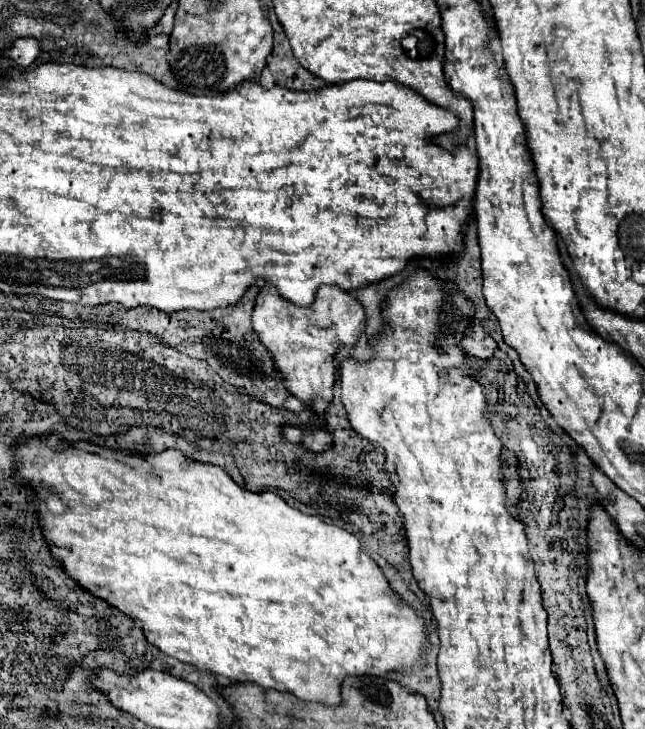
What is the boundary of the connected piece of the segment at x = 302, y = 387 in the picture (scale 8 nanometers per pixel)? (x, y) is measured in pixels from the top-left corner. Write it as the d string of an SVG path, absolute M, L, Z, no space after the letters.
M265 285L261 289L261 293L257 295L257 303L253 309L253 329L257 333L257 337L261 339L261 343L273 353L275 359L275 367L281 369L283 377L285 377L285 387L301 401L309 403L311 409L319 415L325 413L325 407L329 405L329 401L333 399L333 383L335 383L335 351L341 345L353 347L361 335L361 323L363 323L365 315L363 315L363 307L361 303L349 293L343 291L337 285L321 285L317 289L315 295L315 303L311 303L309 307L299 307L293 305L291 301L281 299L281 295L273 289L273 285Z

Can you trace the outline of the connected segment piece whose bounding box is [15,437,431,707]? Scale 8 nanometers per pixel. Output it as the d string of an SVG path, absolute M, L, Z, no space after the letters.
M33 437L33 441L19 441L15 459L17 475L29 481L39 497L43 535L47 537L53 555L63 563L67 575L89 593L105 599L119 611L141 621L147 641L161 649L165 655L177 657L183 663L235 683L257 683L265 689L293 693L303 701L313 701L327 707L341 705L341 681L345 677L387 677L391 671L411 673L413 669L423 669L427 665L425 651L431 647L431 643L423 615L419 615L405 599L401 599L401 595L391 589L379 565L359 549L357 537L337 525L321 521L315 515L305 515L299 509L289 507L277 493L247 491L239 487L221 467L191 461L175 449L141 455L99 447L85 441L69 445L61 441L61 437L45 437L45 441Z

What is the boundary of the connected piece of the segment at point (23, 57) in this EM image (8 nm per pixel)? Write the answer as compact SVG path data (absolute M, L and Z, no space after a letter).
M19 37L5 51L5 57L13 59L17 65L27 65L33 63L39 57L39 53L41 49L37 49L37 41L33 41L33 37Z

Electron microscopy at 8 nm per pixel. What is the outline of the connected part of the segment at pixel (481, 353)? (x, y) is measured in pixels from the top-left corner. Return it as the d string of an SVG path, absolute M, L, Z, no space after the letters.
M485 335L485 339L481 339L481 341L475 341L473 337L467 337L461 345L465 345L465 349L467 349L471 355L481 357L481 359L489 359L489 357L493 357L495 351L497 351L497 343L495 343L489 335Z

